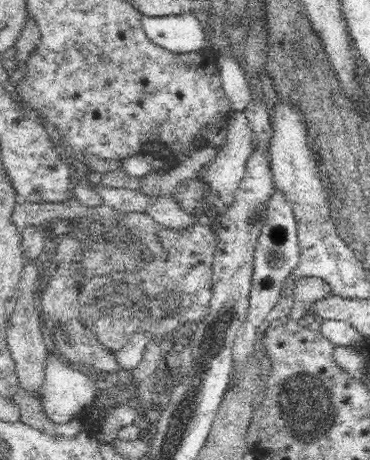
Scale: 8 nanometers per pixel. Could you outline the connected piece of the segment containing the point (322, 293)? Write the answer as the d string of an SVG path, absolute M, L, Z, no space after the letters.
M302 276L294 282L292 318L301 318L308 311L308 308L323 300L332 293L332 287L324 279L316 276Z

